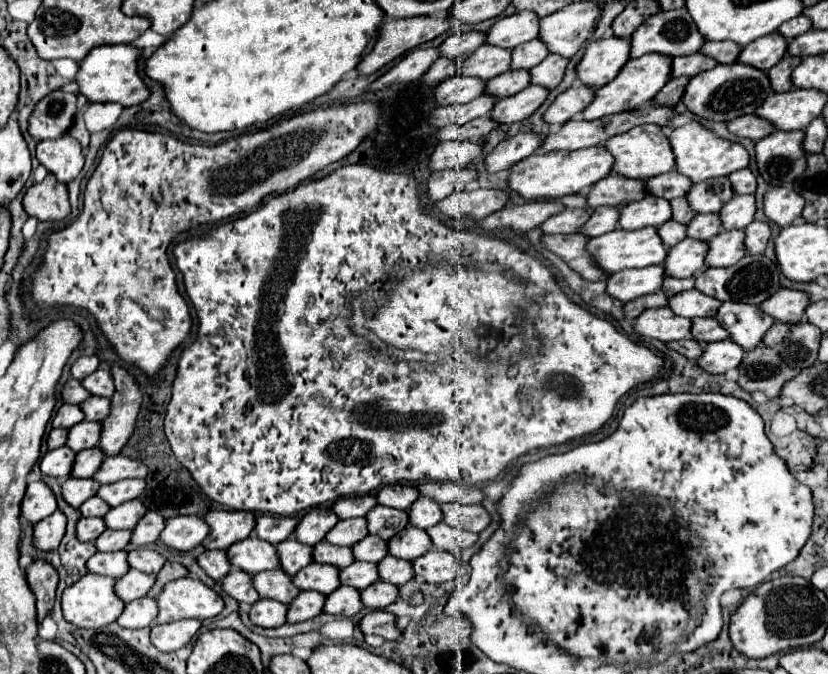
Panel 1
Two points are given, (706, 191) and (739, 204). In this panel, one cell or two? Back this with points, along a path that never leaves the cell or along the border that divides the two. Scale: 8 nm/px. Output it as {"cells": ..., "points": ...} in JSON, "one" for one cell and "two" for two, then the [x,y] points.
{"cells":"two","points":[[719,213],[721,211],[721,208],[725,206],[727,202],[729,202],[729,200],[734,196],[734,194]]}

